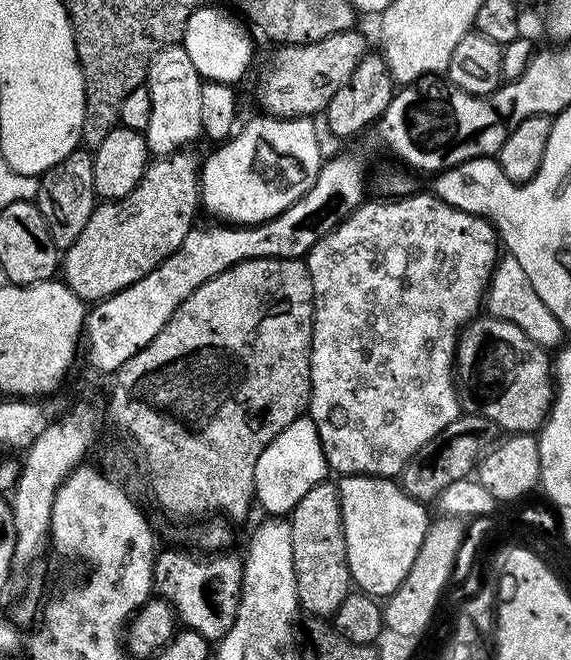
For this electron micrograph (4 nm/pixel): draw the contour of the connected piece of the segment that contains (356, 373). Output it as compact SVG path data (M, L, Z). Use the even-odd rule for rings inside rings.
M413 194L399 198L388 198L385 204L365 202L344 220L341 220L330 234L323 236L309 250L306 263L314 286L312 303L312 353L310 354L310 382L312 383L312 402L310 417L318 430L326 462L333 473L340 476L387 476L399 477L410 458L426 446L434 437L440 435L450 422L462 414L458 384L454 379L456 364L456 345L460 329L481 311L486 300L486 289L498 259L498 237L489 220L483 220L469 212L450 206L445 200L439 200L434 194L420 196Z

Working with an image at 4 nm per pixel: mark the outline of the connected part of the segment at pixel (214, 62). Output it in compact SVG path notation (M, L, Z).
M202 4L187 19L182 46L190 54L201 79L233 85L247 72L254 54L252 38L240 22L241 17L234 14L218 6Z

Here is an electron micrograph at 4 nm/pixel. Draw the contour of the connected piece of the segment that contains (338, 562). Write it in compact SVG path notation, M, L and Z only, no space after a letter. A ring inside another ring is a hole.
M331 482L320 483L312 490L307 491L303 495L302 500L298 502L291 510L290 519L288 525L290 526L290 538L292 539L292 545L294 546L294 578L296 579L296 602L301 609L304 608L308 612L313 612L311 615L316 618L328 618L339 610L339 606L342 605L343 600L349 594L350 585L352 584L352 575L348 569L348 555L346 554L346 538L344 537L344 523L342 522L342 506L340 505L340 489L335 483Z

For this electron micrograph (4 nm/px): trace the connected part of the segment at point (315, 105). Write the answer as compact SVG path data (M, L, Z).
M359 30L350 32L339 32L330 34L330 38L322 38L313 44L289 44L279 49L281 52L272 60L272 69L264 76L260 84L260 104L265 113L269 116L281 118L312 118L323 113L327 108L330 98L334 93L354 74L354 66L362 62L362 58L369 51L368 44Z

